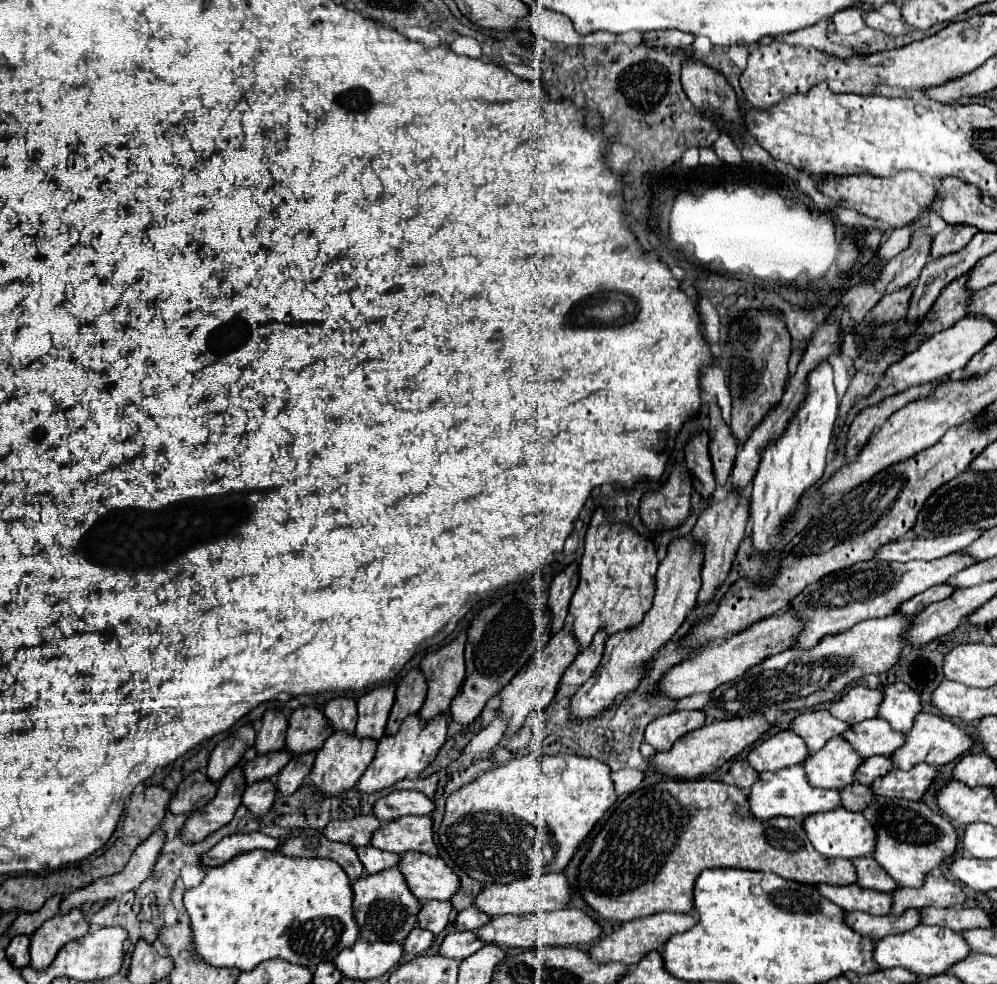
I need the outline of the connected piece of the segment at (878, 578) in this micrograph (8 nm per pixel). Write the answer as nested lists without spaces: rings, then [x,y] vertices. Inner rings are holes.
[[[962,552],[962,554],[950,554],[932,562],[920,562],[912,560],[906,564],[900,562],[884,562],[884,560],[866,560],[860,564],[854,564],[846,570],[828,574],[816,584],[810,584],[792,600],[790,606],[798,610],[798,616],[806,620],[806,628],[802,630],[798,644],[802,648],[814,648],[824,636],[832,636],[836,632],[846,632],[846,628],[852,628],[854,624],[870,618],[882,618],[890,616],[898,610],[898,606],[912,596],[936,586],[944,584],[950,576],[956,572],[972,566],[976,560]]]

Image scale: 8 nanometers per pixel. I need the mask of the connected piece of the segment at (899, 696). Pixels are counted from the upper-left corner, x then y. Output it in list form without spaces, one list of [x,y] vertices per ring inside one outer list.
[[[894,682],[882,692],[884,700],[880,704],[880,716],[888,720],[892,728],[900,732],[910,732],[916,714],[922,710],[920,694],[904,682]]]

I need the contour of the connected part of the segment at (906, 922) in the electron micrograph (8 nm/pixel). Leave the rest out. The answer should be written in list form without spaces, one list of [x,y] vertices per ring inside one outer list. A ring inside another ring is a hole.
[[[908,910],[902,916],[872,916],[868,912],[848,912],[846,920],[858,934],[880,940],[884,936],[916,928],[920,924],[920,910]]]

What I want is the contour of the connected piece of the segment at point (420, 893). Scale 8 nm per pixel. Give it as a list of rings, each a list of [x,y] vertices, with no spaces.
[[[408,852],[398,868],[420,902],[450,900],[460,890],[458,874],[442,858]]]

